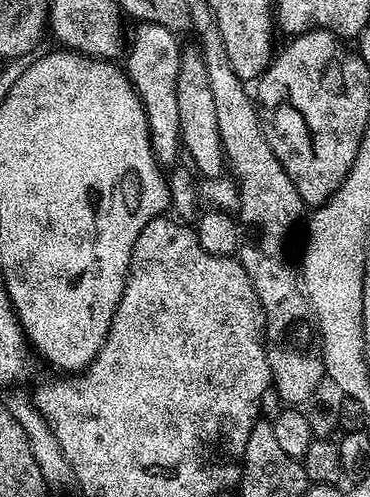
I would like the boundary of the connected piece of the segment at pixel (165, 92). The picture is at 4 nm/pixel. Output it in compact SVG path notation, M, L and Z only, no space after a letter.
M139 23L134 26L135 34L130 34L129 48L125 53L125 72L131 86L143 104L147 116L147 125L151 129L151 146L160 165L170 167L175 156L181 153L179 140L179 120L177 119L177 71L179 70L179 54L176 34L165 27L153 23Z

